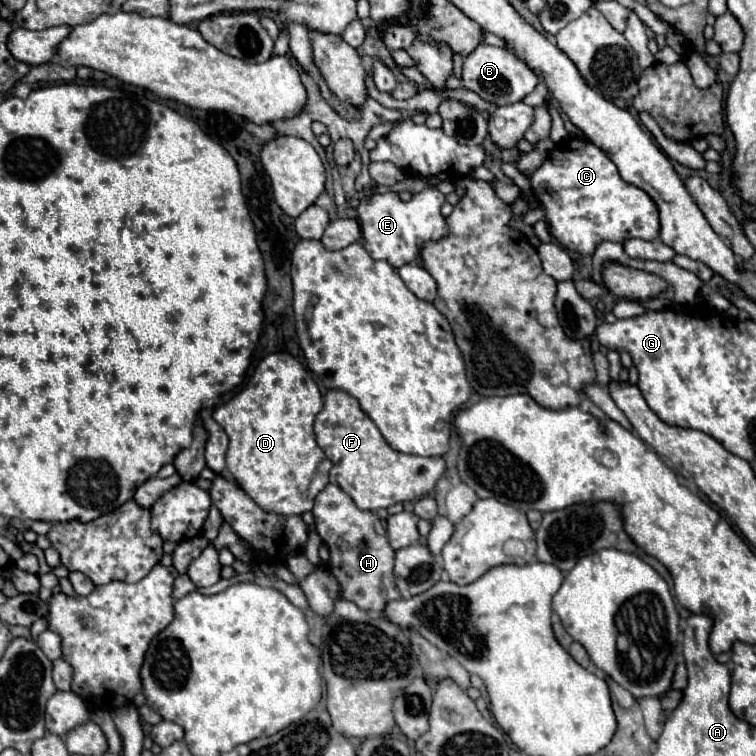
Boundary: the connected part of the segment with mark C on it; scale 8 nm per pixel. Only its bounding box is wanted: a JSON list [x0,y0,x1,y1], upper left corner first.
[531,137,659,255]

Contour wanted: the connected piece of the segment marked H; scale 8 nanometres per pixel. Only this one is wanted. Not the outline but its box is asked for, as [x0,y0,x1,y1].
[313,485,401,613]

